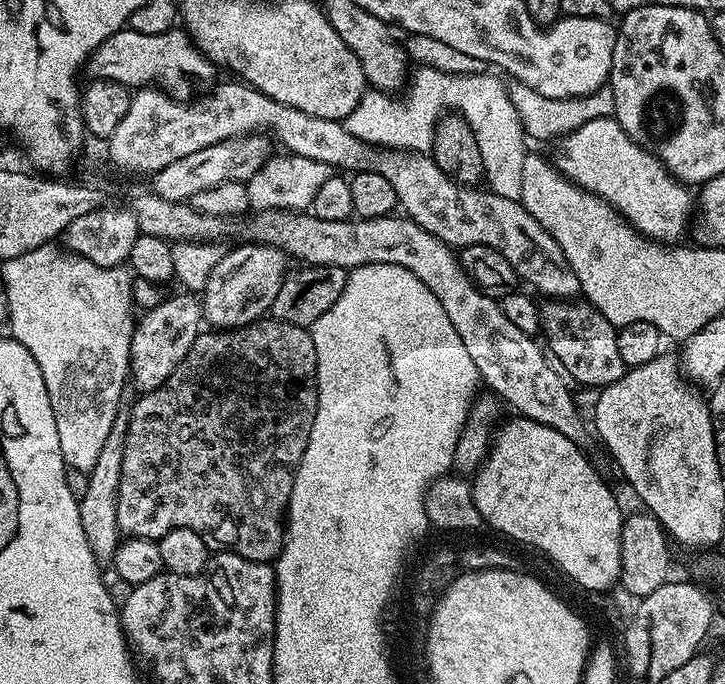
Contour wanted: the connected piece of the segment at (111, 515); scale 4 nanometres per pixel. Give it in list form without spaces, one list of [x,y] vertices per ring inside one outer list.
[[[120,410],[114,418],[114,426],[110,426],[110,434],[102,445],[102,454],[98,454],[98,462],[86,473],[88,480],[84,484],[84,493],[79,493],[80,517],[82,531],[86,534],[86,542],[90,542],[90,550],[101,565],[111,565],[116,547],[120,545],[122,533],[118,526],[118,482],[122,478],[122,450],[124,439],[128,433],[128,412]]]

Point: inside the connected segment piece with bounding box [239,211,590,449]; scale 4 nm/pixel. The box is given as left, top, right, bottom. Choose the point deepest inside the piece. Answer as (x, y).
(511, 365)

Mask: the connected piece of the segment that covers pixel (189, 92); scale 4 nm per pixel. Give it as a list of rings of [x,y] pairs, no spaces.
[[[125,27],[123,30],[110,34],[106,42],[102,42],[89,54],[86,61],[87,75],[94,80],[113,80],[124,84],[129,90],[139,90],[155,86],[171,96],[174,100],[191,101],[212,91],[217,83],[217,65],[211,64],[207,58],[198,51],[196,44],[188,37],[187,32],[179,27],[171,28],[166,34],[138,34],[134,29]]]

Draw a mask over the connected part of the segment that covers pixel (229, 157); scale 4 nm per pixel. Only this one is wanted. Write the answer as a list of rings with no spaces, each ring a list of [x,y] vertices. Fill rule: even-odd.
[[[264,134],[235,136],[229,140],[214,142],[214,146],[206,146],[206,150],[197,150],[195,154],[189,154],[186,158],[178,158],[178,162],[170,162],[170,166],[155,173],[150,180],[151,191],[170,202],[183,204],[191,202],[194,194],[200,194],[202,190],[222,186],[222,182],[247,182],[268,160],[268,144],[270,145],[269,137]]]

